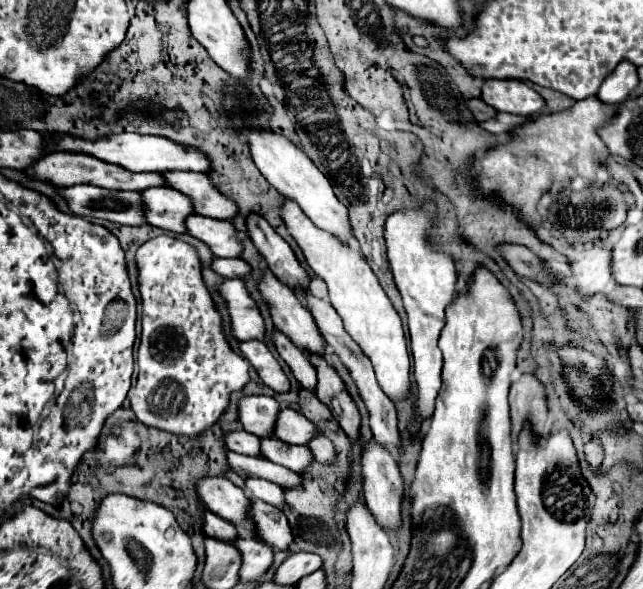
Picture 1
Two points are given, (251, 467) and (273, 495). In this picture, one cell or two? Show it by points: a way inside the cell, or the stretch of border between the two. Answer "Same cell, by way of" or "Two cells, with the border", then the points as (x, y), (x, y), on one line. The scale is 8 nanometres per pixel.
Two cells, with the border (245, 481), (249, 478), (260, 478), (274, 482), (285, 490)

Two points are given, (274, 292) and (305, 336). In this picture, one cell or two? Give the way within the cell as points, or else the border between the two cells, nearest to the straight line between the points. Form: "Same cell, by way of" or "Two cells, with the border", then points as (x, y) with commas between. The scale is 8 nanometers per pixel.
Same cell, by way of (290, 316)

